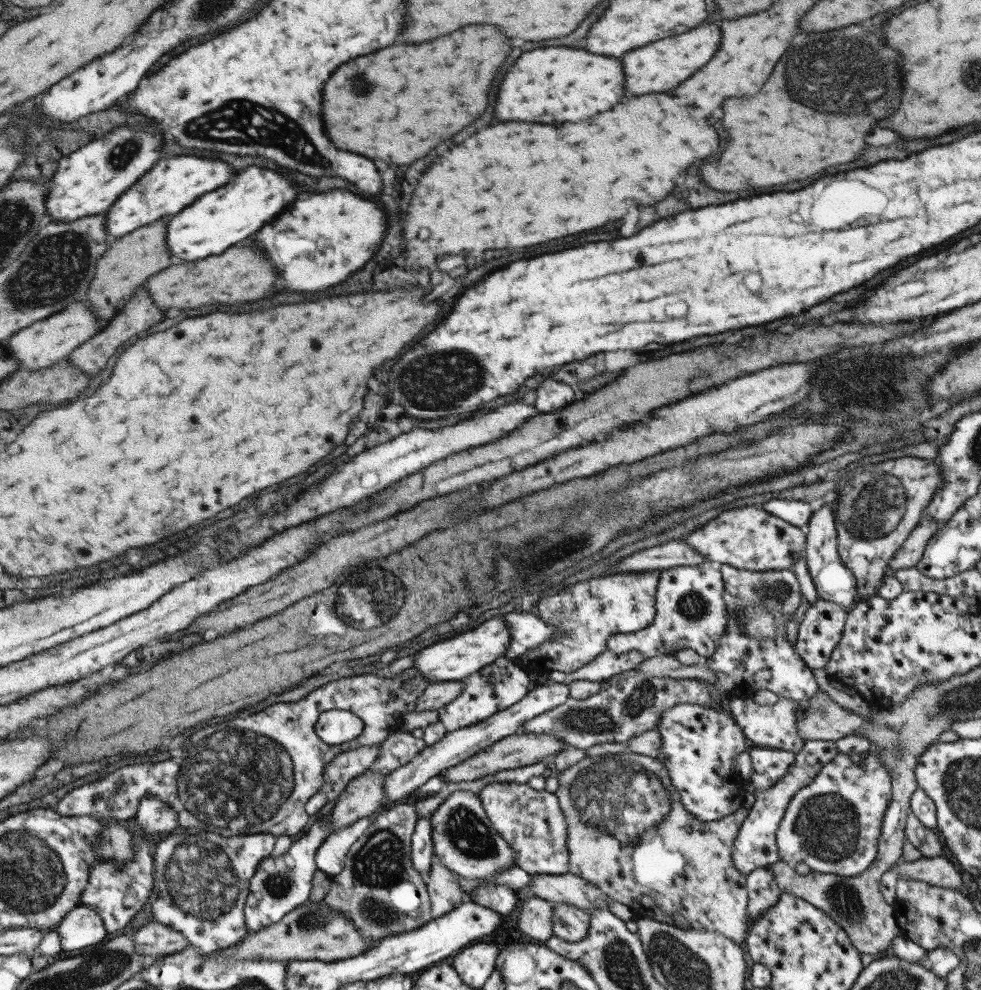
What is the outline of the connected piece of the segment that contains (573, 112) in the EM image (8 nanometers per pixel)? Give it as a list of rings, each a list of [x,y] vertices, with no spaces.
[[[537,48],[521,54],[499,84],[493,106],[497,120],[523,122],[579,122],[595,112],[605,112],[621,100],[623,70],[621,60],[611,56],[595,56],[573,48]]]

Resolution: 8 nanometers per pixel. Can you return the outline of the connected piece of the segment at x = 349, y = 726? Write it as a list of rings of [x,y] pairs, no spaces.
[[[329,709],[318,715],[315,735],[325,745],[349,742],[354,737],[355,719],[344,710]]]

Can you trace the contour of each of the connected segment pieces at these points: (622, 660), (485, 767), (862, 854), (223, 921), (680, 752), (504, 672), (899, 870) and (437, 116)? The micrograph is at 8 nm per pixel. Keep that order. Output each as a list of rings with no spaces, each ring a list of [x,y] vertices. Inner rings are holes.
[[[605,649],[601,654],[598,654],[578,668],[571,672],[561,672],[552,670],[546,673],[546,678],[550,683],[567,684],[574,680],[590,680],[591,682],[600,682],[607,678],[617,675],[621,672],[637,666],[643,659],[647,659],[641,652],[633,650],[617,656],[609,649]]]
[[[518,731],[482,748],[473,756],[463,759],[455,766],[447,768],[440,775],[445,778],[445,783],[472,781],[487,775],[492,775],[499,771],[511,770],[513,768],[539,763],[545,756],[549,756],[549,754],[556,755],[565,747],[567,747],[567,744],[555,735],[549,733],[537,734]]]
[[[871,746],[861,754],[848,755],[837,751],[835,756],[813,776],[811,782],[800,788],[787,803],[775,834],[779,861],[793,866],[803,862],[811,871],[849,878],[865,871],[877,856],[877,838],[890,799],[890,783],[889,773],[876,755],[876,750]]]
[[[207,832],[206,834],[173,834],[173,836],[165,836],[165,840],[159,841],[157,844],[154,854],[153,854],[153,895],[156,895],[154,901],[151,902],[151,912],[153,913],[153,918],[158,923],[169,925],[173,930],[180,932],[185,940],[188,942],[189,946],[195,948],[200,953],[210,953],[211,951],[227,948],[232,944],[235,944],[238,940],[244,939],[245,933],[249,930],[246,928],[242,908],[245,903],[245,898],[249,894],[248,882],[253,876],[255,869],[263,859],[270,856],[275,845],[275,837],[268,833],[256,833],[245,836],[233,836],[229,838],[217,836],[217,834],[211,834]]]
[[[676,704],[660,714],[655,726],[661,744],[656,759],[665,767],[682,807],[697,819],[709,823],[731,815],[745,800],[744,781],[733,769],[733,758],[749,746],[741,727],[725,706],[702,707]]]
[[[504,656],[466,676],[462,682],[460,695],[436,710],[438,721],[445,727],[447,733],[481,722],[493,713],[509,708],[519,702],[532,687],[527,673]]]
[[[921,857],[915,862],[903,862],[886,870],[880,878],[879,893],[887,904],[893,903],[895,884],[899,879],[917,880],[939,888],[957,890],[962,886],[961,875],[944,857]]]
[[[483,24],[465,26],[447,36],[421,42],[419,52],[417,44],[393,44],[367,56],[349,60],[339,66],[325,82],[321,104],[325,132],[339,150],[357,152],[373,160],[379,158],[387,164],[411,164],[413,160],[423,158],[441,140],[447,140],[451,134],[463,130],[485,112],[489,104],[491,82],[495,80],[495,74],[501,68],[503,60],[509,56],[509,50],[511,44],[505,34],[495,26]]]

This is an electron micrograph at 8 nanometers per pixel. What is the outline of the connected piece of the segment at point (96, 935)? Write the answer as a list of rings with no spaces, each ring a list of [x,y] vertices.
[[[79,905],[71,909],[55,928],[62,950],[78,950],[94,946],[108,933],[101,917],[93,909]]]

